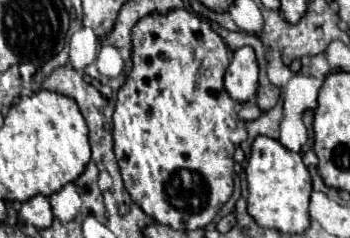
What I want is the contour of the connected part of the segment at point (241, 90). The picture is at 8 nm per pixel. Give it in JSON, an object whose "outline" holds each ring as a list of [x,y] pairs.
{"outline":[[[240,47],[232,53],[230,67],[224,75],[228,95],[240,103],[250,101],[258,89],[258,61],[252,47]]]}

